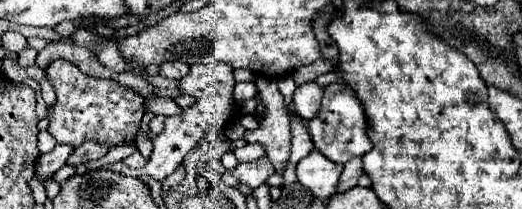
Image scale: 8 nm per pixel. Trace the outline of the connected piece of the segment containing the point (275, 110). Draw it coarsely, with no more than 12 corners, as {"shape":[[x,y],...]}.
{"shape":[[258,77],[264,105],[260,129],[244,139],[262,143],[282,173],[290,157],[290,115],[276,81]]}

